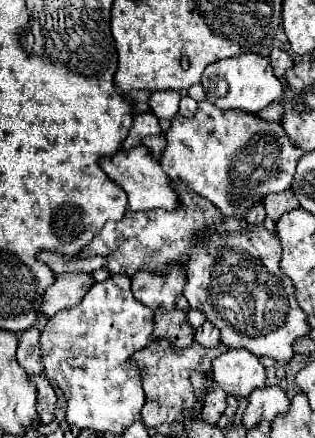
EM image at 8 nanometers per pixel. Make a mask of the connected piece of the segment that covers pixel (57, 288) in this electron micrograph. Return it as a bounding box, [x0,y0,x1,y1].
[41,273,95,317]

